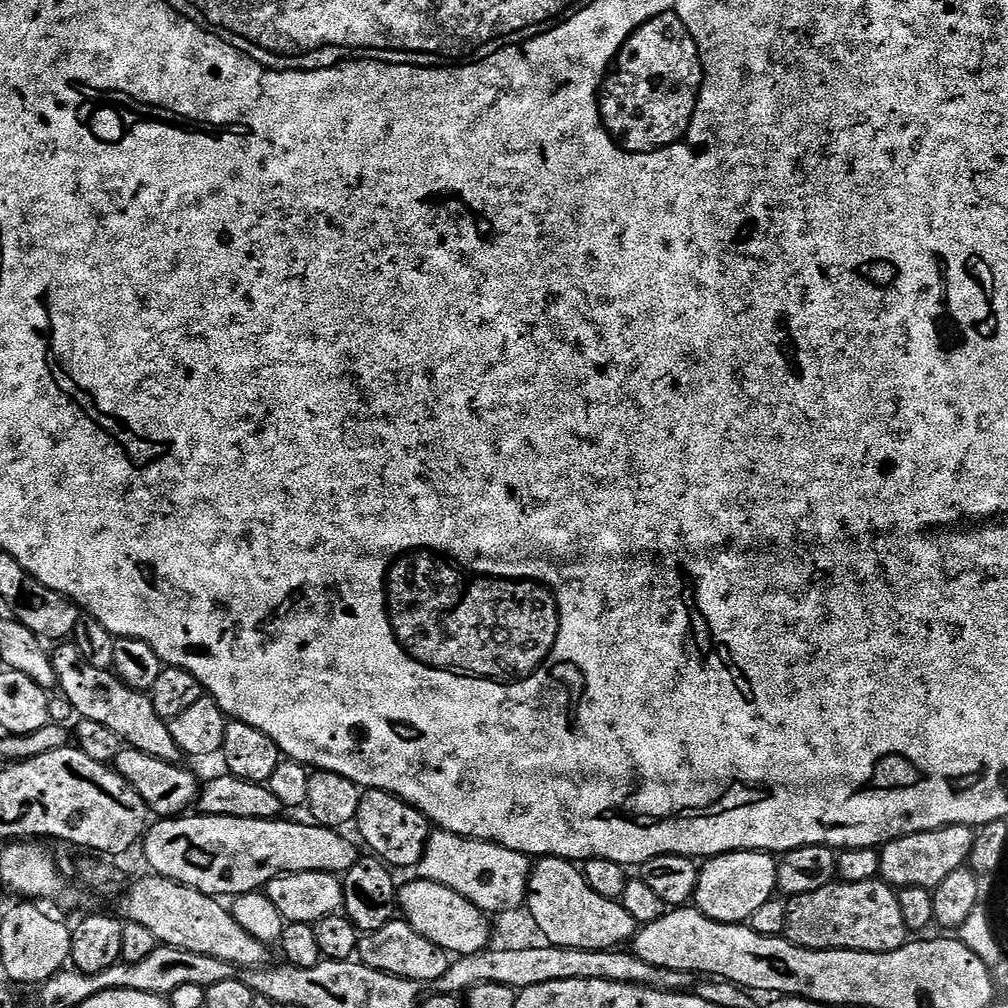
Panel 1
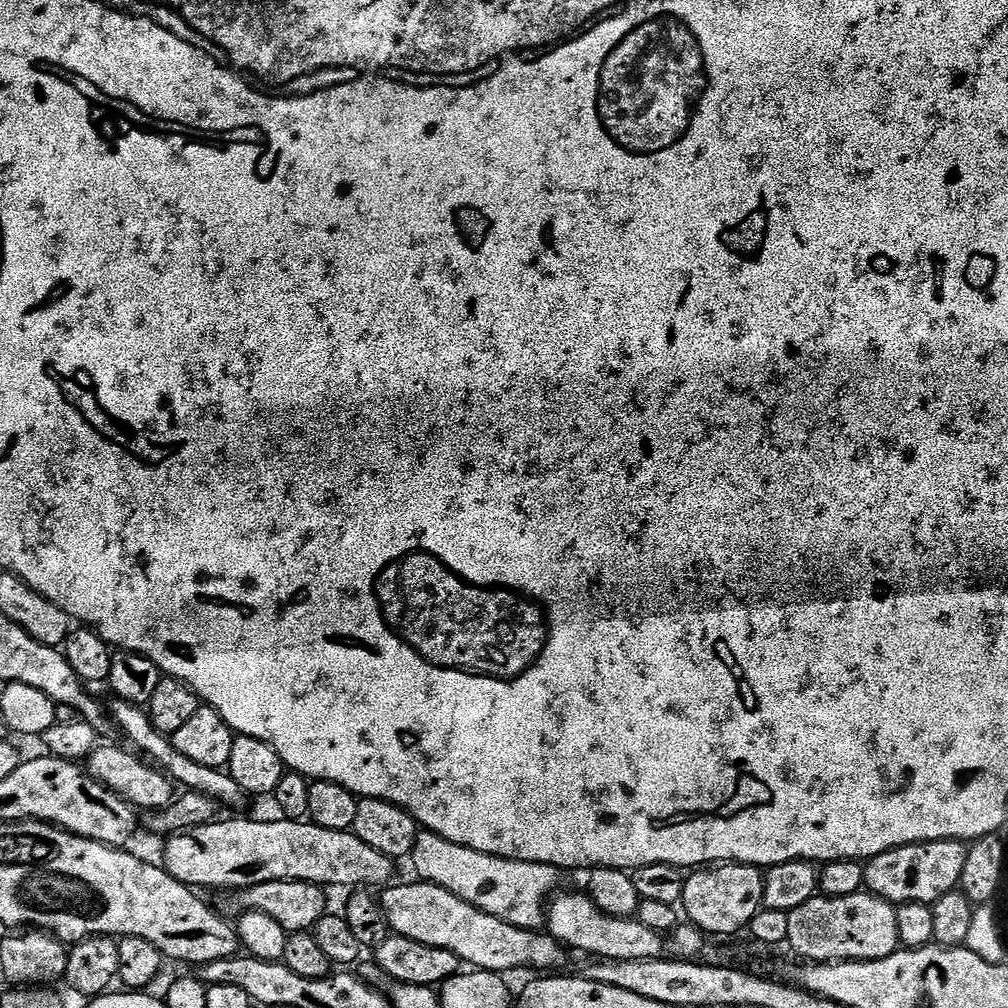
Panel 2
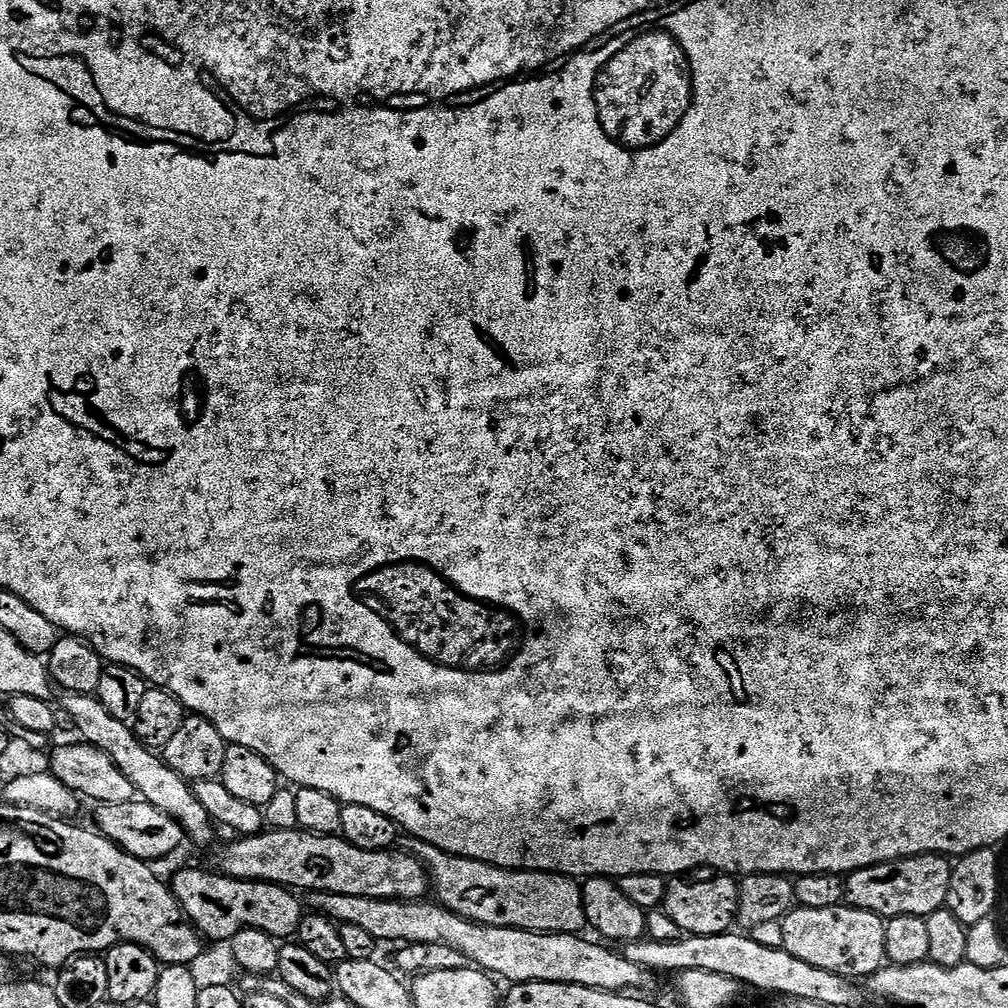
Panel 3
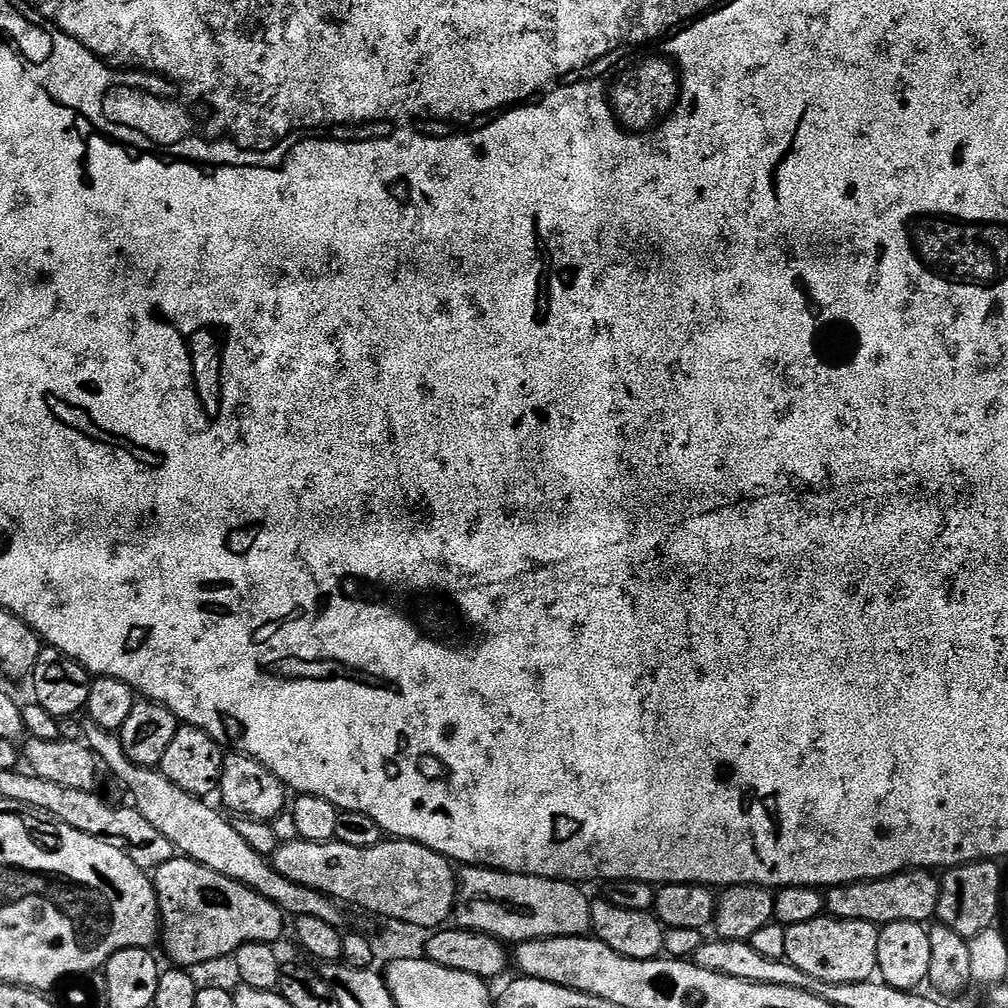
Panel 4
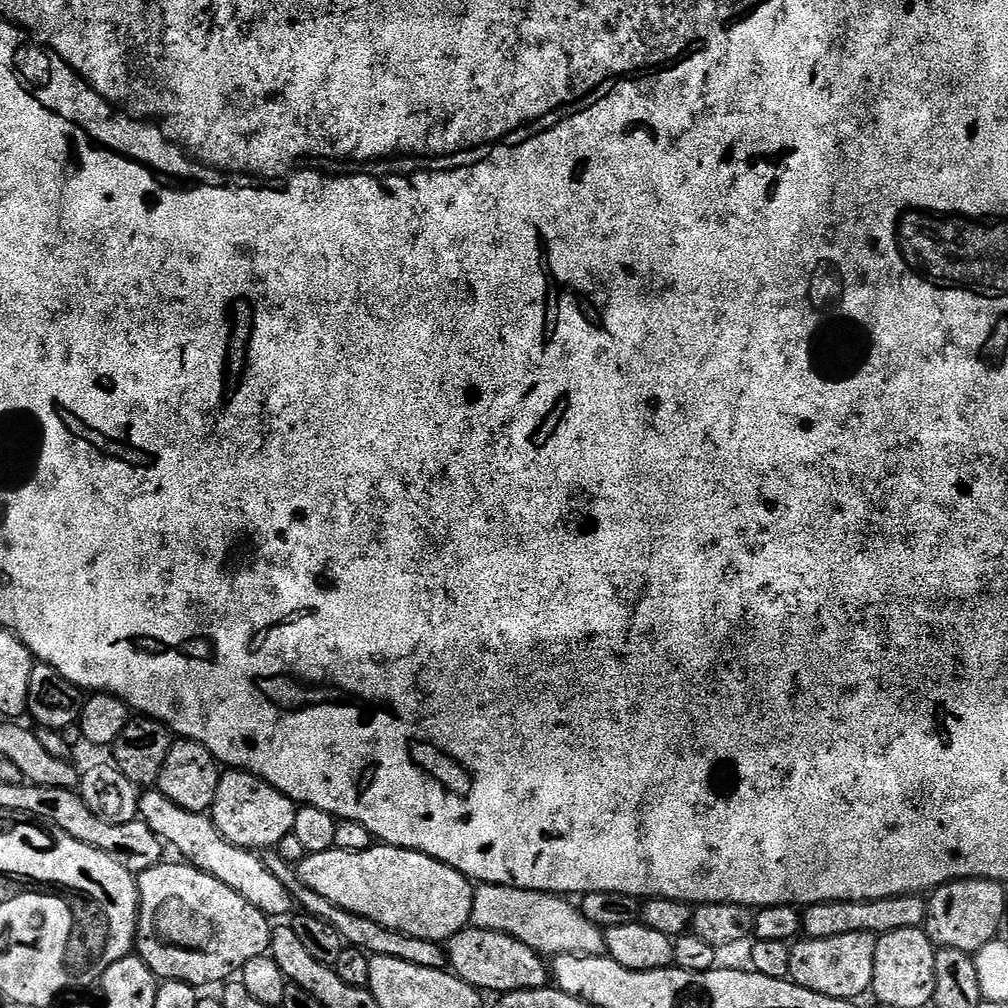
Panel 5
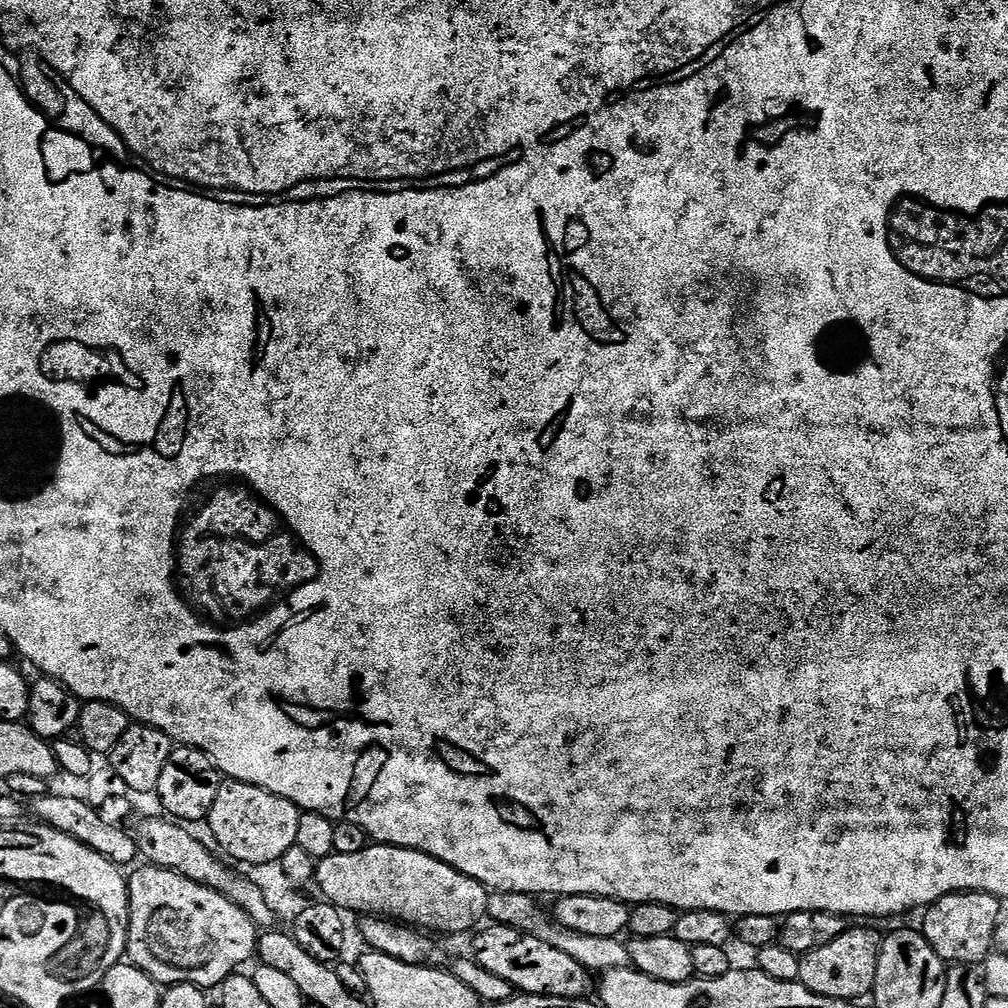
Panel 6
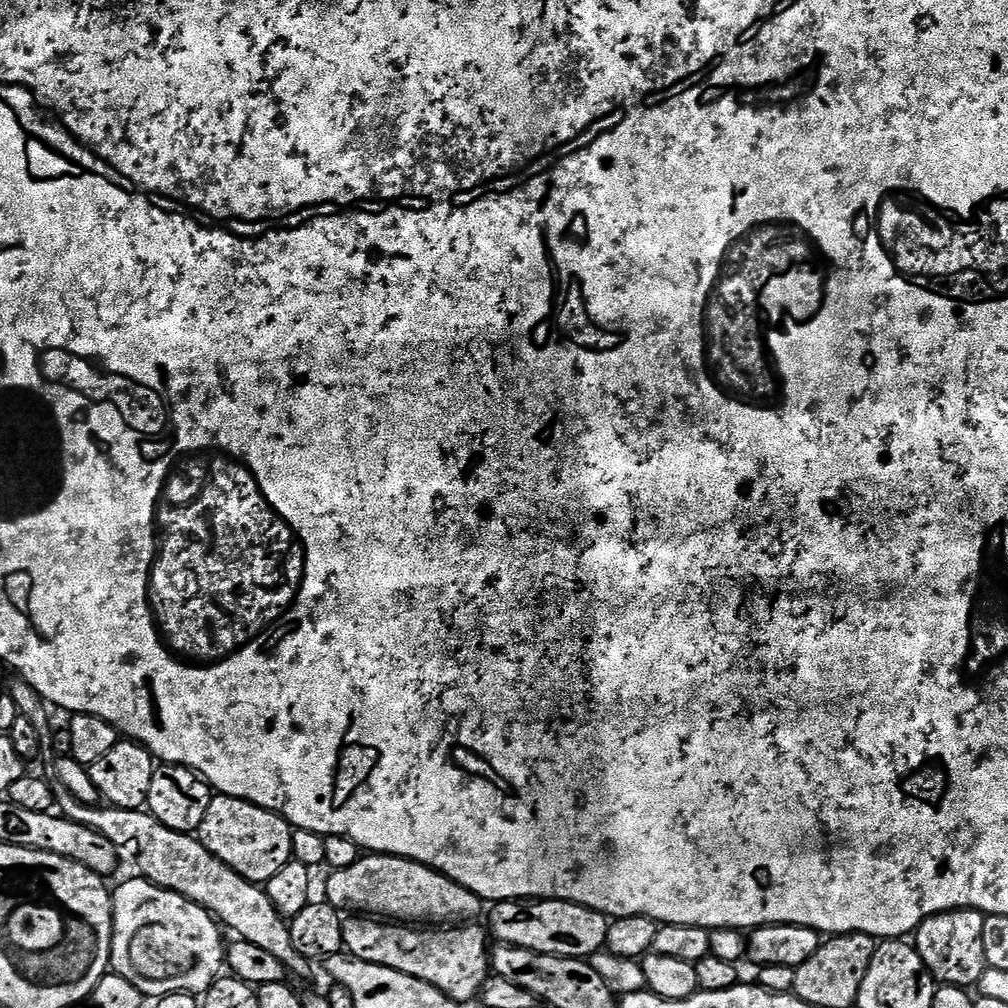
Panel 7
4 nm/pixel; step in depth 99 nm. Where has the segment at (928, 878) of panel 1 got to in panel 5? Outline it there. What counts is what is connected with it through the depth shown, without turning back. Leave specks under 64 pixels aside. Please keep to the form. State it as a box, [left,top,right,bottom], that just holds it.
[802,895,928,940]

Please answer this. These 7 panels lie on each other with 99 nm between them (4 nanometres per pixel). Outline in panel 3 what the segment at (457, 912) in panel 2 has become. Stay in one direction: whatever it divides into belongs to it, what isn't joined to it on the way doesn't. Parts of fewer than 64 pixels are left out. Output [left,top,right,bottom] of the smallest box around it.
[310,892,654,994]

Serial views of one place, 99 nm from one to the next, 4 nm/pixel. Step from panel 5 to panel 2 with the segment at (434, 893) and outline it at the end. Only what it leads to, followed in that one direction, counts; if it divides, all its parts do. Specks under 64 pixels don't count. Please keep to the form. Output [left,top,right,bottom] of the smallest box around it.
[162,818,393,890]

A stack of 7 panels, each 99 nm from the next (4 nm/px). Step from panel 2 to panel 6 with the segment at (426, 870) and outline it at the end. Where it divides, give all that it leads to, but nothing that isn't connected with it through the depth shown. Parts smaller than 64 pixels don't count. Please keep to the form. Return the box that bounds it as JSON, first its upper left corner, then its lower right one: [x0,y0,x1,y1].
[486,892,629,974]

